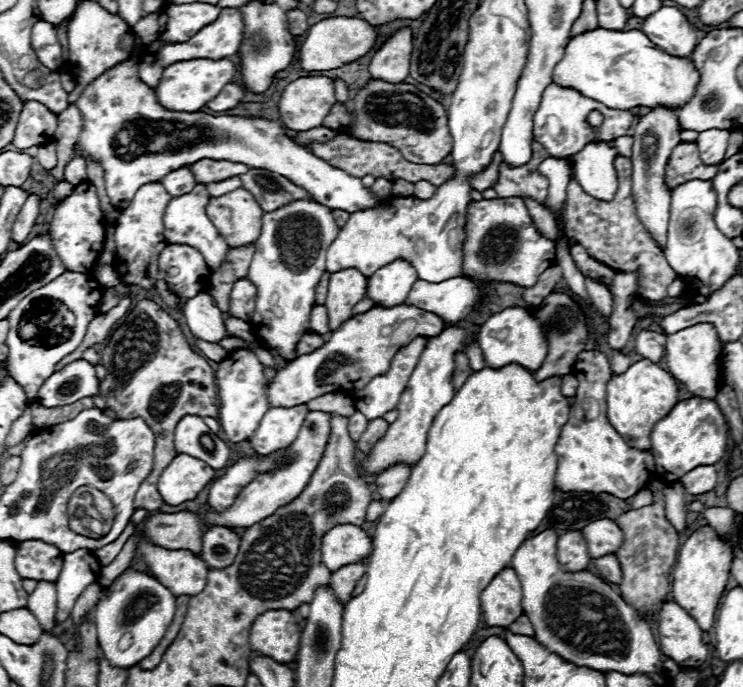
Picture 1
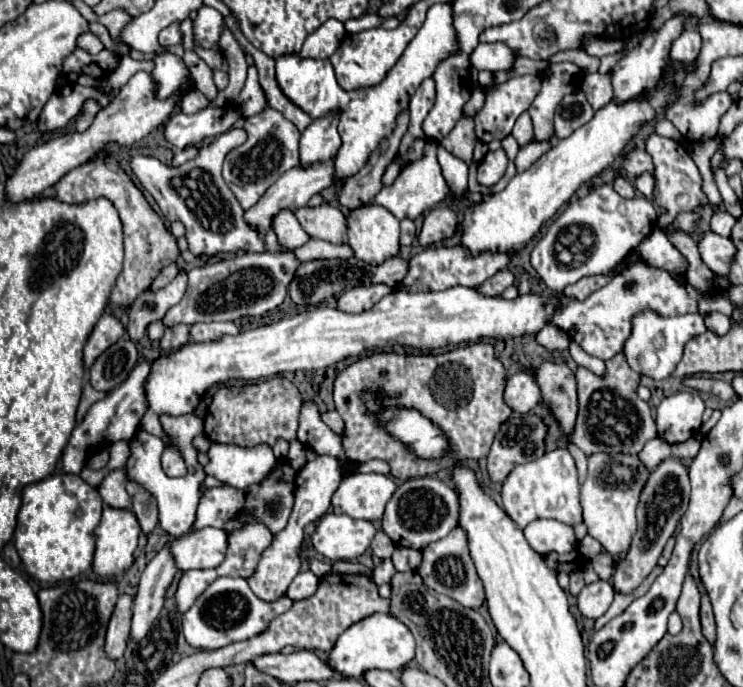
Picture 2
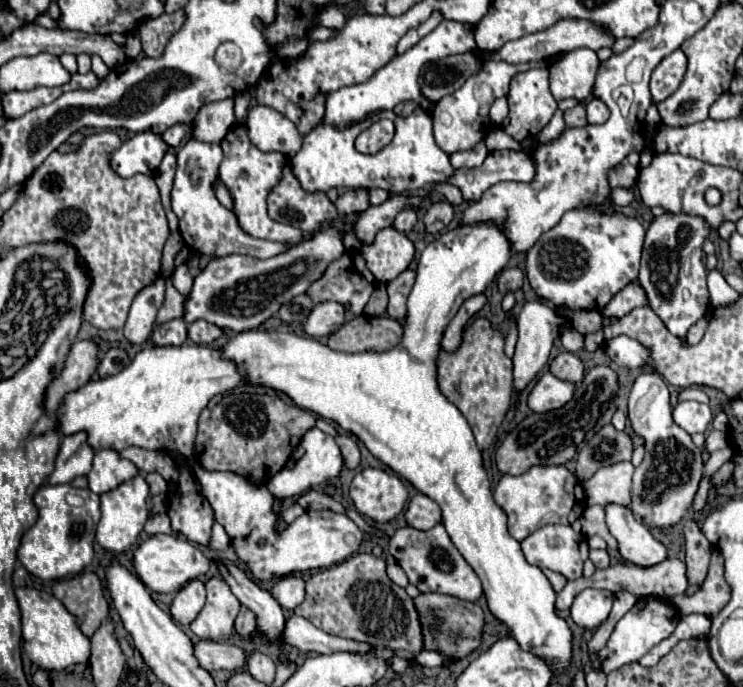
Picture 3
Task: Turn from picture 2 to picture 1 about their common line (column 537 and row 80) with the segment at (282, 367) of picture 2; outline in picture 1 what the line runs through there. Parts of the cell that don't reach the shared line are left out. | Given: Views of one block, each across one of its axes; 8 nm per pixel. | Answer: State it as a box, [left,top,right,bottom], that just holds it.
[280,76,336,132]

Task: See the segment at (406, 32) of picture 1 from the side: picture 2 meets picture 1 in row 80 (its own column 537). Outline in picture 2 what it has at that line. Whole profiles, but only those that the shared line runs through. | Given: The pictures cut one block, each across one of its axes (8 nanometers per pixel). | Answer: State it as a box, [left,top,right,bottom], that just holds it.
[504,372,540,414]

